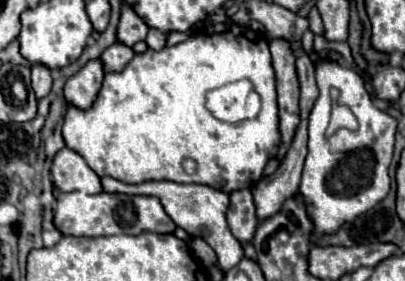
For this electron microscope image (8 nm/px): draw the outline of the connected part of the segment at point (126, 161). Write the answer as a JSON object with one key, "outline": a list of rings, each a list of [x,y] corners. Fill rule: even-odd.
{"outline":[[[214,24],[214,26],[208,26],[204,28],[202,34],[196,34],[192,38],[188,38],[186,42],[182,44],[176,44],[172,48],[164,48],[160,52],[154,52],[154,50],[146,50],[144,54],[136,54],[132,58],[132,62],[124,68],[124,72],[120,74],[106,74],[104,76],[104,84],[102,84],[102,90],[96,98],[96,102],[92,104],[90,110],[78,110],[74,106],[68,106],[68,112],[66,112],[66,118],[64,118],[64,142],[70,150],[74,150],[76,154],[80,154],[86,164],[98,174],[98,176],[112,176],[120,182],[126,182],[126,184],[142,184],[142,182],[148,182],[148,180],[172,180],[172,182],[194,182],[194,184],[206,184],[206,186],[212,186],[220,192],[234,192],[234,190],[242,190],[242,188],[252,188],[262,172],[264,172],[264,166],[270,158],[276,156],[278,152],[278,144],[280,144],[280,132],[278,132],[278,104],[276,104],[276,78],[274,78],[274,68],[272,68],[272,56],[270,56],[270,48],[268,48],[268,42],[262,34],[256,34],[254,30],[246,28],[246,26],[240,26],[240,24]],[[238,80],[248,80],[252,82],[256,94],[260,96],[260,112],[252,118],[252,120],[242,120],[240,126],[238,124],[228,124],[228,122],[222,122],[218,118],[214,118],[208,108],[206,108],[206,94],[214,88],[220,88],[224,84],[230,84],[230,82],[238,82]],[[184,158],[192,158],[198,162],[198,168],[194,174],[186,174],[182,172],[182,160]]]}

